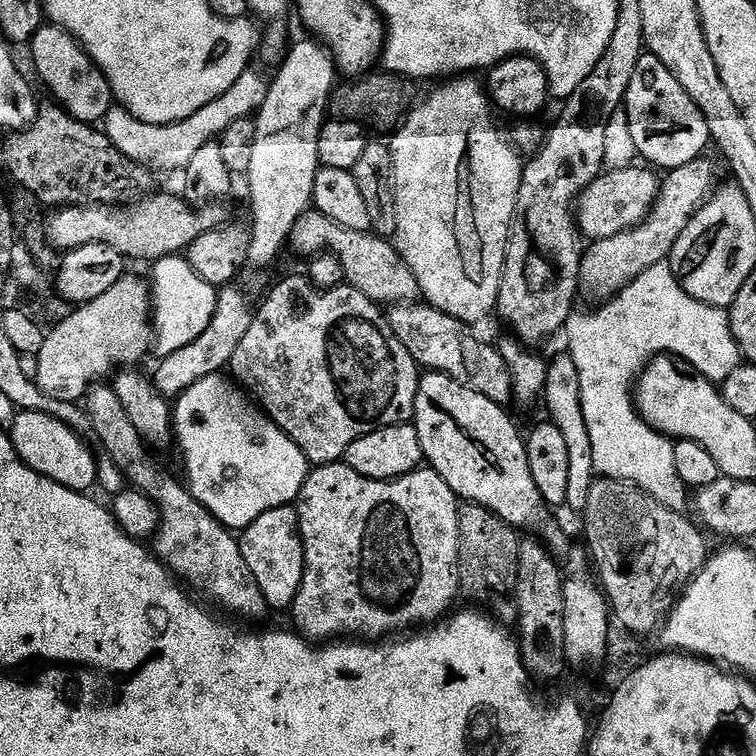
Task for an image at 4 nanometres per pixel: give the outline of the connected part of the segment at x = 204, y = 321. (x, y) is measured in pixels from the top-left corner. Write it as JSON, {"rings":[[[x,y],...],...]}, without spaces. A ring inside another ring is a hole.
{"rings":[[[183,255],[165,256],[155,261],[154,284],[154,344],[160,347],[161,357],[182,350],[210,326],[218,307],[217,285],[204,280],[203,275],[188,263]]]}

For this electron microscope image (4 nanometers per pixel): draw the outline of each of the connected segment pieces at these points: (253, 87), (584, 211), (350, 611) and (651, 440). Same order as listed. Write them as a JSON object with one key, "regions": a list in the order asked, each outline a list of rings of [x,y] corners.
{"regions":[[[[249,70],[238,78],[238,82],[234,82],[234,86],[230,86],[230,90],[226,90],[226,94],[222,94],[222,98],[214,98],[214,102],[190,114],[190,118],[173,124],[147,124],[144,120],[136,119],[127,108],[116,106],[106,117],[106,131],[114,146],[118,146],[118,150],[132,160],[149,166],[165,164],[168,168],[184,170],[198,150],[223,136],[232,123],[256,114],[263,105],[265,93],[266,81],[255,70]]],[[[643,167],[605,171],[580,195],[578,227],[589,241],[609,240],[627,228],[637,228],[652,215],[656,201],[660,199],[662,180],[655,176],[657,173],[651,167]]],[[[343,462],[335,464],[321,464],[313,467],[308,474],[308,481],[304,483],[302,493],[304,508],[302,507],[302,535],[304,537],[304,581],[300,587],[300,593],[296,595],[296,601],[290,609],[291,615],[296,615],[296,620],[305,628],[303,631],[309,637],[324,642],[329,638],[340,638],[343,632],[369,632],[369,637],[384,638],[387,632],[400,634],[411,624],[424,626],[429,622],[439,621],[449,615],[448,607],[456,600],[460,592],[460,568],[462,572],[462,539],[460,532],[461,501],[456,492],[447,482],[440,477],[440,473],[431,467],[424,466],[415,472],[399,476],[397,480],[374,480]]],[[[665,262],[650,266],[650,270],[641,274],[635,282],[628,284],[607,302],[601,303],[604,305],[597,312],[589,316],[577,315],[574,322],[567,325],[566,348],[580,371],[582,414],[589,428],[595,471],[599,475],[609,476],[609,481],[634,484],[667,508],[680,510],[685,507],[683,504],[687,502],[690,492],[676,469],[676,444],[640,414],[634,403],[634,385],[644,375],[644,369],[661,354],[685,352],[688,356],[708,356],[708,364],[713,372],[711,375],[727,378],[740,367],[742,351],[732,332],[729,313],[723,308],[694,299],[670,265]]]]}

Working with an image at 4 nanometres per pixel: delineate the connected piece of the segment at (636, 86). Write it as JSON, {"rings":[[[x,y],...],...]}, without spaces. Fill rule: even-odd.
{"rings":[[[646,54],[641,57],[639,70],[628,87],[626,112],[627,108],[633,130],[640,132],[636,144],[649,165],[673,170],[699,160],[707,153],[704,151],[713,139],[708,117],[691,100],[679,78],[657,56]]]}

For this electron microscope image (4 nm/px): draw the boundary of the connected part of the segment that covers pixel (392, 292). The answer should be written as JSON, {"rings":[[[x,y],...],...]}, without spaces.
{"rings":[[[309,210],[304,216],[298,218],[293,227],[290,239],[291,247],[298,251],[320,254],[325,250],[331,250],[339,257],[344,266],[344,274],[347,283],[353,288],[362,290],[371,300],[385,302],[384,300],[396,300],[392,302],[412,302],[418,296],[418,281],[416,274],[408,261],[404,259],[401,249],[396,248],[388,240],[380,236],[372,236],[362,232],[349,232],[341,224],[335,224],[329,216],[323,216],[321,212]]]}

